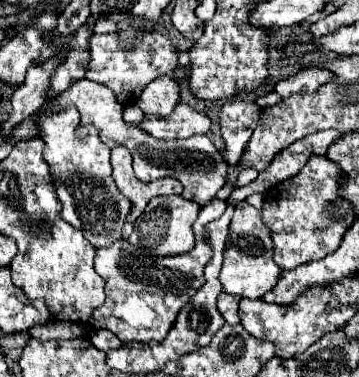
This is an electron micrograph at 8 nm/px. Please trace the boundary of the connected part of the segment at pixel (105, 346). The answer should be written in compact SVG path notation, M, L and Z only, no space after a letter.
M96 329L92 335L90 335L90 341L102 349L102 351L110 351L110 349L118 349L122 345L122 341L114 335L114 333L108 333L108 329Z

